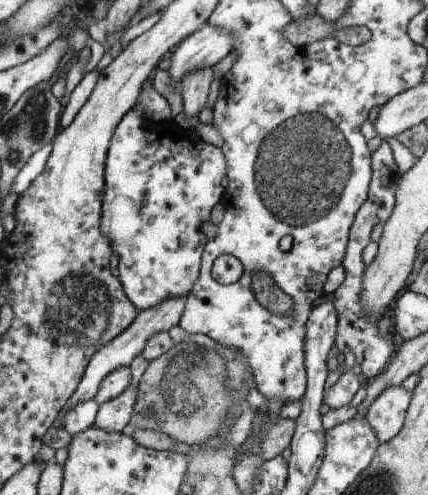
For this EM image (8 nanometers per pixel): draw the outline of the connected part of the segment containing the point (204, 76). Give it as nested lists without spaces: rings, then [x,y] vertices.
[[[213,68],[195,70],[183,78],[181,94],[187,119],[198,116],[201,110],[210,106],[215,94],[211,89],[213,80]]]

